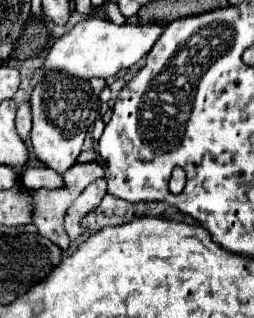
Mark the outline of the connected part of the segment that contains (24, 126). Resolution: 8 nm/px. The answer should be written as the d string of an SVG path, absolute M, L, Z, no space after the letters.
M22 104L22 106L18 108L16 128L18 128L18 136L20 136L22 140L28 140L30 130L32 130L32 114L30 114L30 106L28 106L28 104Z

